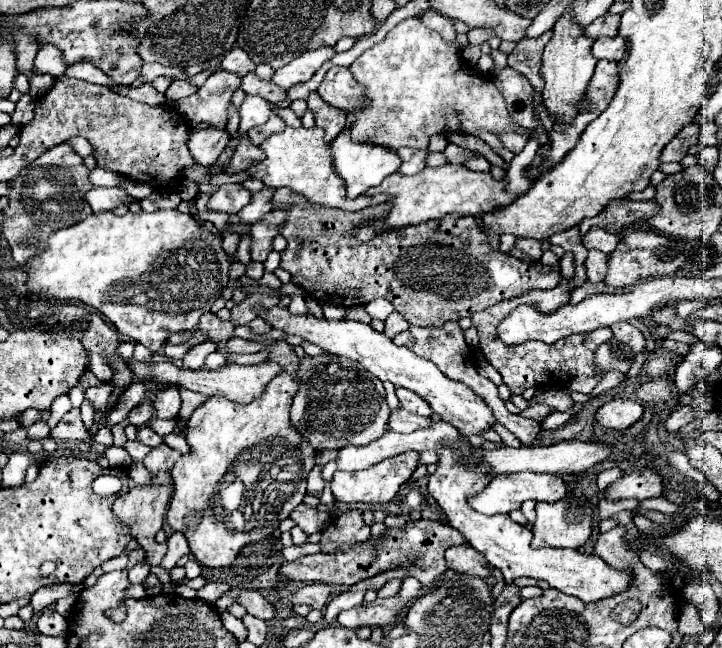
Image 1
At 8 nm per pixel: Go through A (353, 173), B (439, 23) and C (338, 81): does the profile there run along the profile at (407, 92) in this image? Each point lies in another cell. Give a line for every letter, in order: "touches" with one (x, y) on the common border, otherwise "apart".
A: touches (368, 142)
B: touches (435, 31)
C: touches (363, 89)

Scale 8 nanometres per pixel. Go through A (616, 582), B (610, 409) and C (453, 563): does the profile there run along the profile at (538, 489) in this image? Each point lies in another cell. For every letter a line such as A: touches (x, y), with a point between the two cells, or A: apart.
A: touches (480, 511)
B: apart
C: apart

